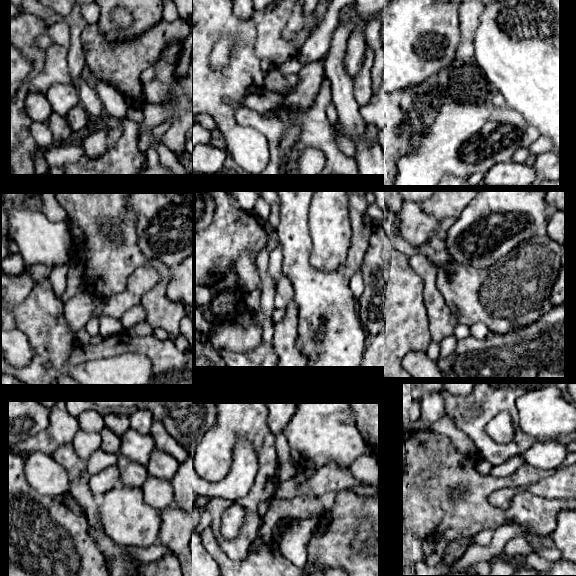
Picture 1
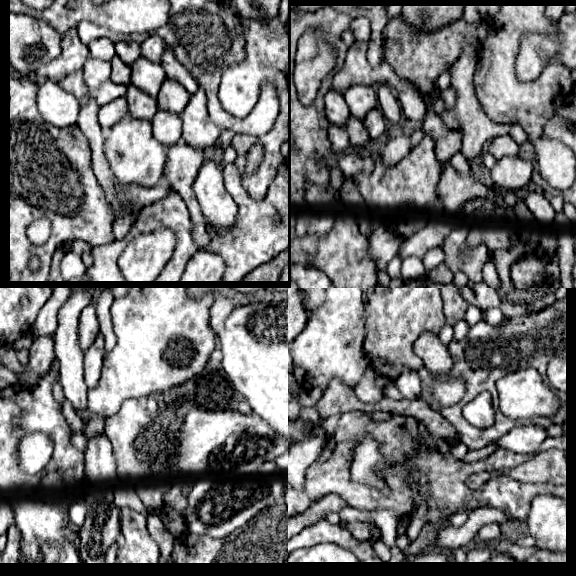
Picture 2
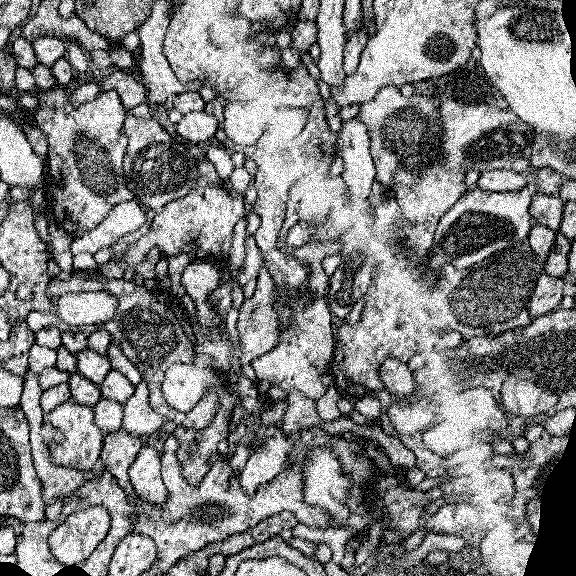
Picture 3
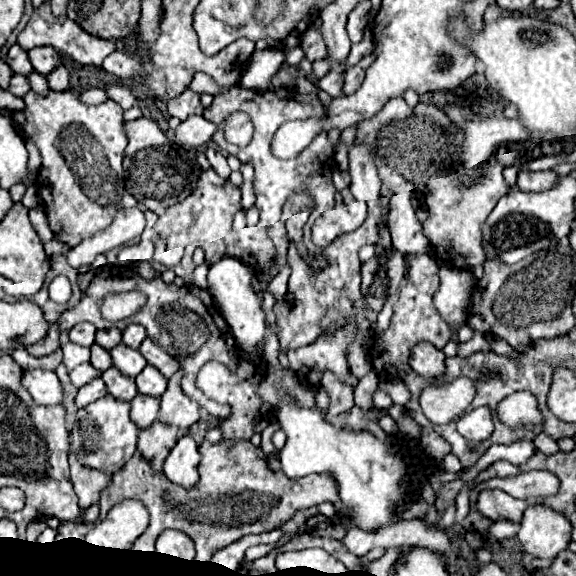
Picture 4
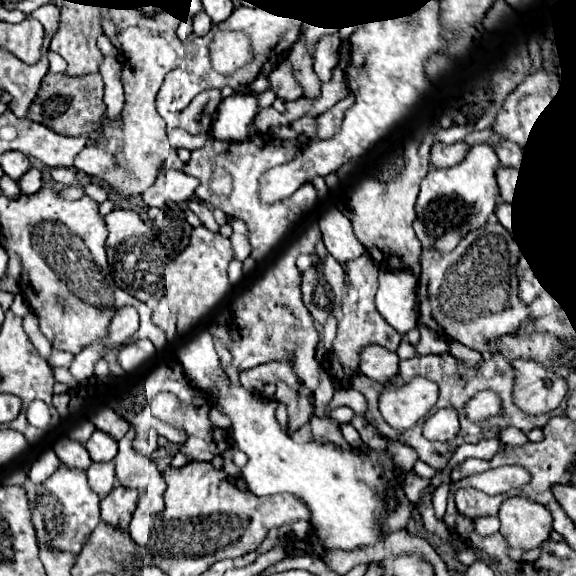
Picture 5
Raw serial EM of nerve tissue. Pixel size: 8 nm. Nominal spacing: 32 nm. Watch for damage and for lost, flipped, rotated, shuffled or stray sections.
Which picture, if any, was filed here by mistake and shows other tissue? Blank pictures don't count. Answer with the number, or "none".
none

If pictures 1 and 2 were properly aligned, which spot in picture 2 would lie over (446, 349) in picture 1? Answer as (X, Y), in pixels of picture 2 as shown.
(458, 334)

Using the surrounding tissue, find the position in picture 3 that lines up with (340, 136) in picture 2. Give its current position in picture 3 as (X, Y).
(27, 79)

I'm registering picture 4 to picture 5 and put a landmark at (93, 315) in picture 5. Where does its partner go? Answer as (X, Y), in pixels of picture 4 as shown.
(99, 214)

